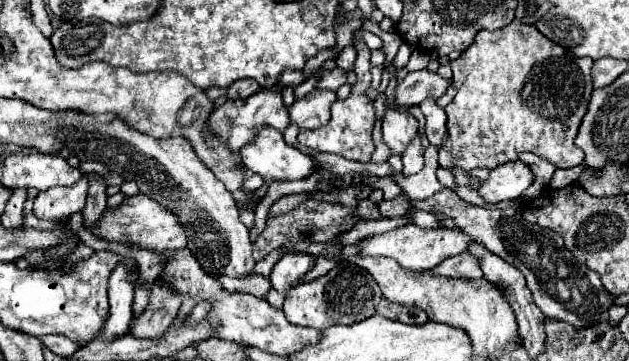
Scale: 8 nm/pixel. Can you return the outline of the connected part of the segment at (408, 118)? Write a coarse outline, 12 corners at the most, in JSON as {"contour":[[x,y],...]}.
{"contour":[[388,109],[382,133],[392,153],[404,153],[418,133],[410,113]]}

